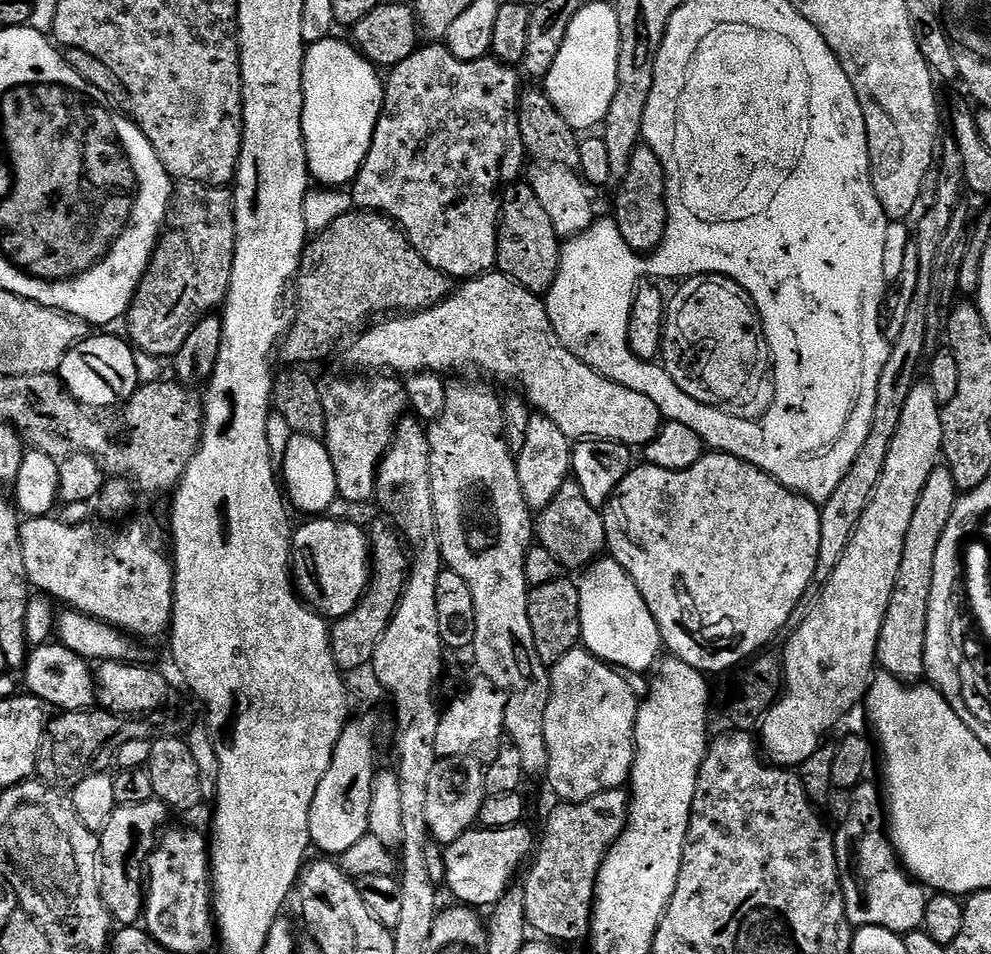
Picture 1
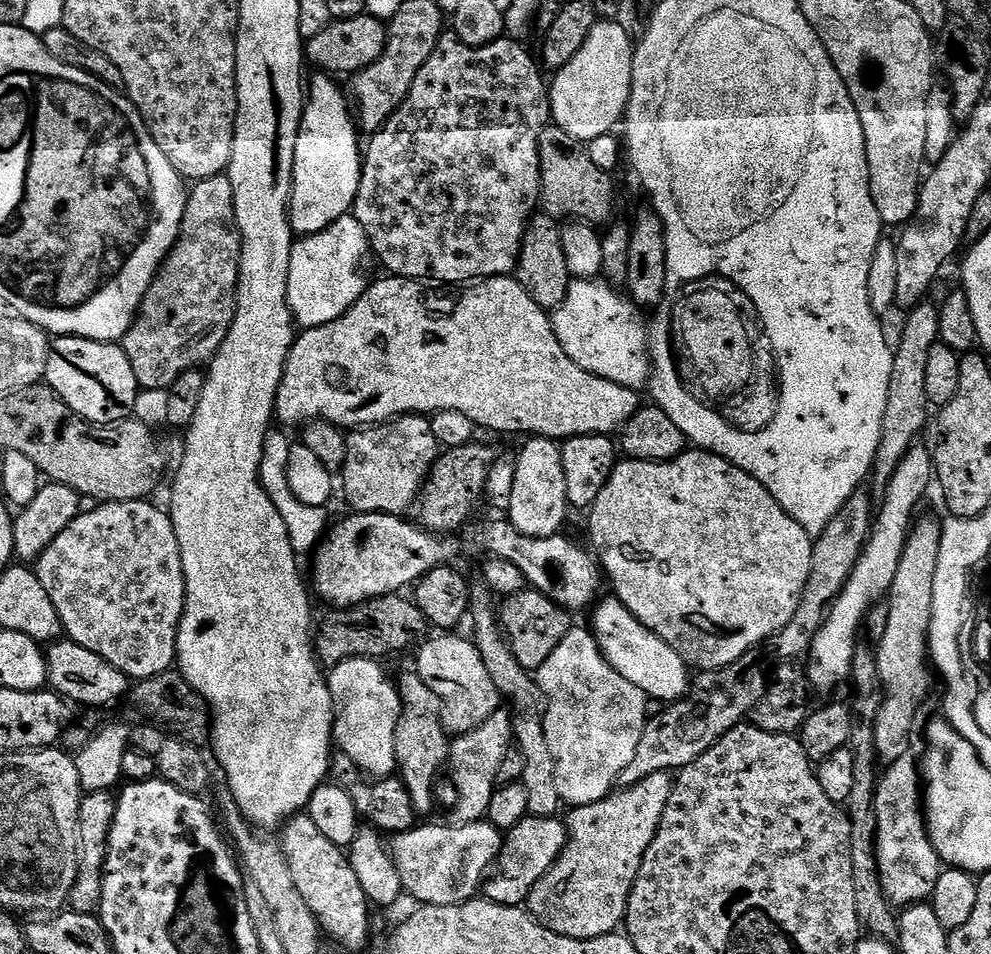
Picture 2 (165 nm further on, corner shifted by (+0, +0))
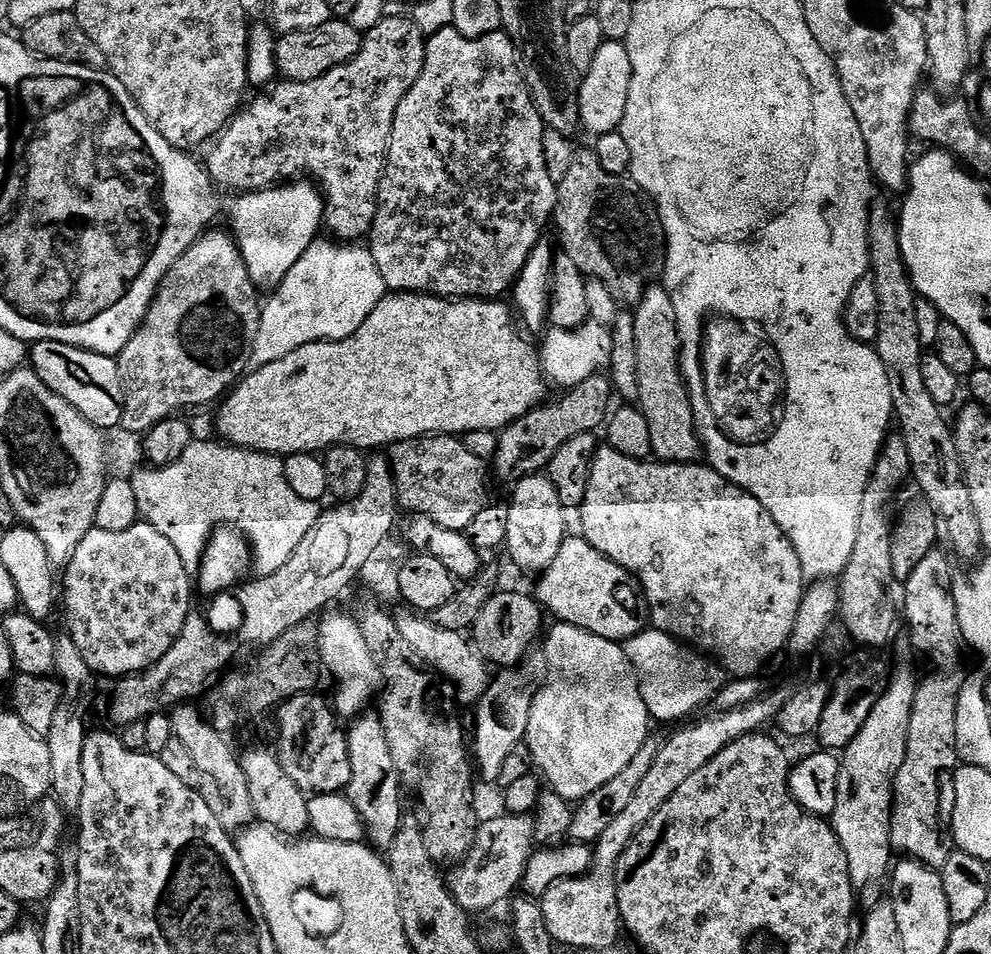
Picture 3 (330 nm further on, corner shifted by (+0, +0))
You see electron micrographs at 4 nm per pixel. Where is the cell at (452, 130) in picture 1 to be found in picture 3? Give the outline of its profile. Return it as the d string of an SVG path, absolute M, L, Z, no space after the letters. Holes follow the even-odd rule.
M443 28L438 34L427 37L424 49L426 58L418 82L410 86L406 98L394 114L394 130L390 134L388 160L384 163L384 177L380 193L376 196L376 217L370 233L370 249L377 263L378 271L385 279L385 286L392 292L422 292L445 298L479 298L494 300L503 297L503 292L513 291L522 266L530 258L534 246L541 243L544 227L549 227L556 210L556 185L548 169L548 156L544 153L544 132L546 125L532 91L524 80L520 57L508 33L501 30L491 32L482 38L466 38L456 28Z

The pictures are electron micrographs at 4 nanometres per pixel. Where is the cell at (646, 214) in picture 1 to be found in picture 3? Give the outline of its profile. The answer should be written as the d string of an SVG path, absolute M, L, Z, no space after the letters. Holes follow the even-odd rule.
M659 283L649 284L644 296L632 312L634 318L634 338L638 349L638 407L650 426L650 442L652 456L657 461L670 464L690 464L701 455L702 441L696 431L696 419L692 409L692 399L688 393L688 383L684 380L684 366L680 362L680 331L678 330L678 314L674 310L674 302L668 289Z

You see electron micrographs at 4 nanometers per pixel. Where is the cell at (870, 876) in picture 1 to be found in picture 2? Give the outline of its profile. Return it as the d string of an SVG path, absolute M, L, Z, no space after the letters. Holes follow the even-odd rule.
M911 755L903 756L891 761L888 768L883 769L882 775L876 781L874 793L874 807L876 809L876 861L878 862L878 874L882 882L882 890L886 898L900 910L908 908L912 904L922 904L931 901L934 886L938 886L938 878L942 871L942 861L938 850L932 844L928 833L928 821L922 795L922 768L919 763L912 761Z

